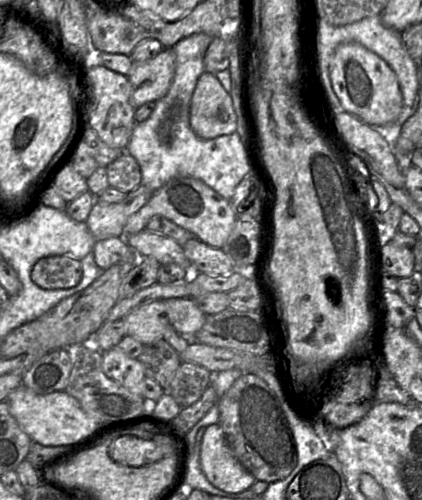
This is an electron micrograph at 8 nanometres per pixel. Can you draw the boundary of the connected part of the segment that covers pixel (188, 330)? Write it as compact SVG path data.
M171 298L165 300L170 324L180 333L195 340L207 315L201 311L194 298Z

